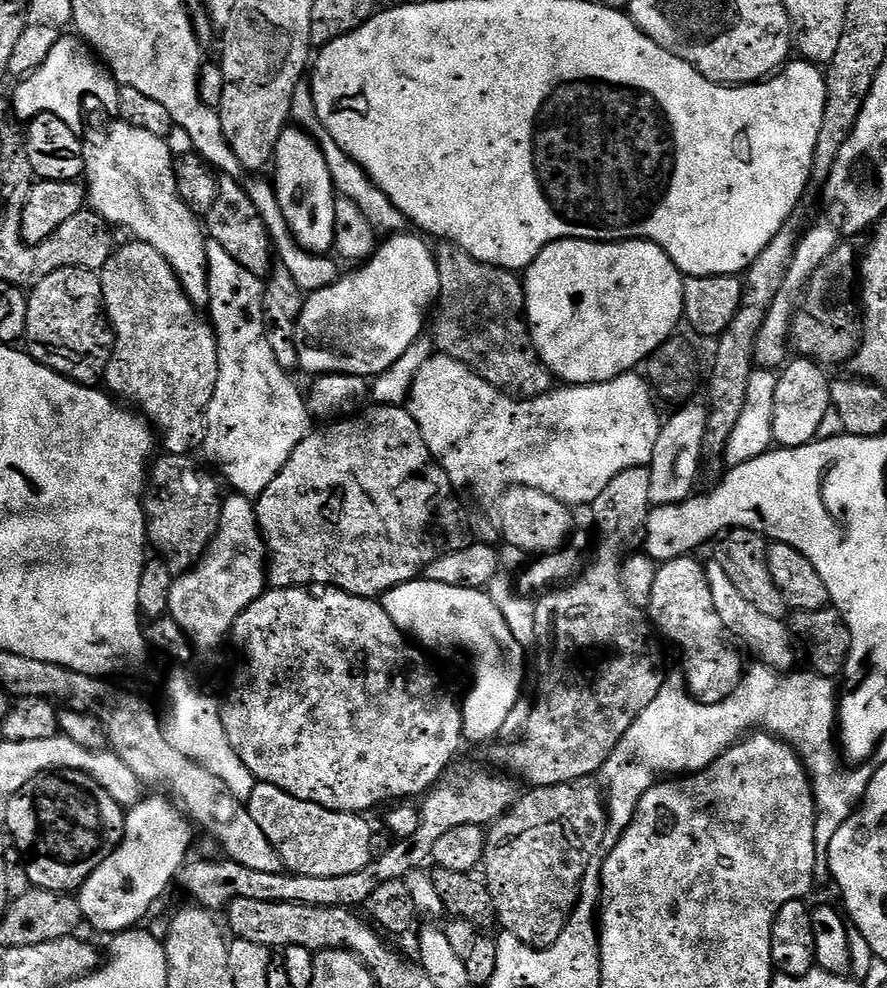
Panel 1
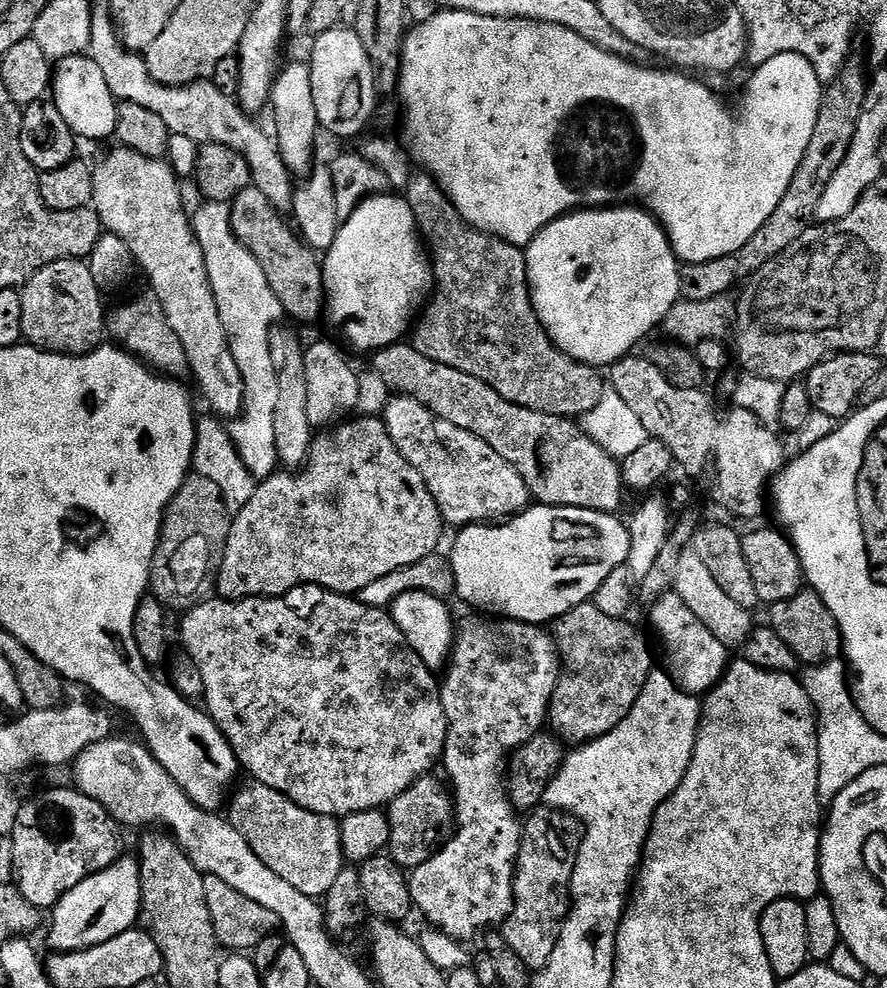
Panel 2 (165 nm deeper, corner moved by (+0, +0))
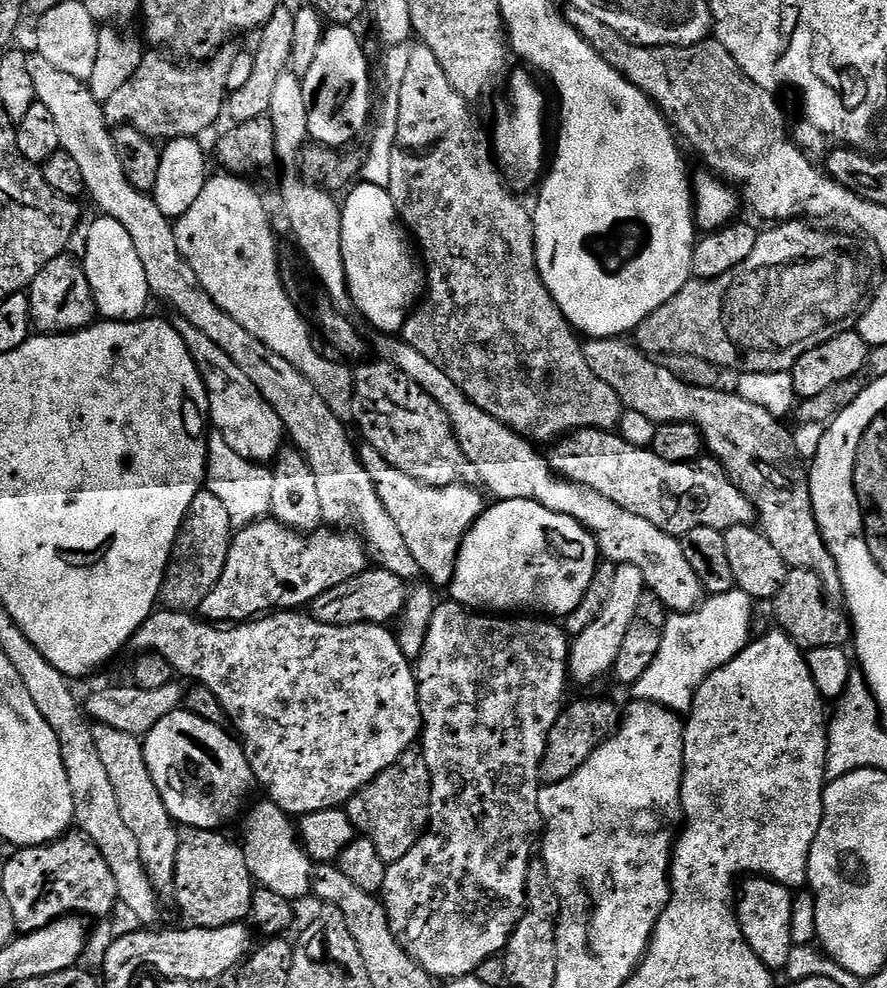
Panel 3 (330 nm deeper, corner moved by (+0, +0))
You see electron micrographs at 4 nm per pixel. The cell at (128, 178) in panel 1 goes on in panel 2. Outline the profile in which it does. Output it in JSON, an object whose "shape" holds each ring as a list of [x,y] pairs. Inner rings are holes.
{"shape":[[[120,146],[117,147],[117,152],[112,152],[104,161],[101,162],[100,168],[95,169],[96,177],[94,178],[94,198],[91,202],[91,207],[96,209],[96,213],[100,216],[101,225],[111,235],[122,238],[122,242],[126,242],[126,246],[132,251],[135,263],[142,271],[148,275],[148,280],[152,283],[150,289],[151,295],[159,300],[162,310],[166,314],[166,318],[170,322],[170,330],[174,330],[174,334],[178,334],[178,342],[182,342],[182,350],[186,350],[186,362],[188,363],[188,370],[191,379],[196,379],[196,384],[200,387],[200,392],[204,395],[204,400],[209,404],[211,411],[220,418],[235,418],[244,410],[244,383],[242,382],[242,374],[238,370],[238,364],[234,362],[234,356],[228,348],[228,335],[222,326],[222,318],[218,314],[218,302],[214,298],[211,286],[208,285],[208,275],[206,274],[206,258],[202,254],[202,246],[196,237],[196,231],[192,229],[192,221],[190,219],[190,212],[184,209],[184,196],[180,193],[181,181],[178,179],[175,170],[172,169],[171,164],[167,159],[161,158],[155,160],[154,158],[146,158],[142,154],[138,154],[134,150]]]}

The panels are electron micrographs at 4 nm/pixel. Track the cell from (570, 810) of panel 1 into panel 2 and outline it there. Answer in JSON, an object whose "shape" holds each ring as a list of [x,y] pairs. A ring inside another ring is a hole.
{"shape":[[[541,806],[527,817],[523,830],[524,841],[520,843],[516,877],[512,883],[516,901],[512,913],[502,925],[502,933],[508,946],[522,958],[528,969],[539,970],[546,966],[550,954],[554,954],[554,946],[558,946],[560,936],[564,933],[564,923],[568,920],[568,909],[572,903],[572,875],[576,869],[576,856],[580,853],[582,825],[567,812]]]}

